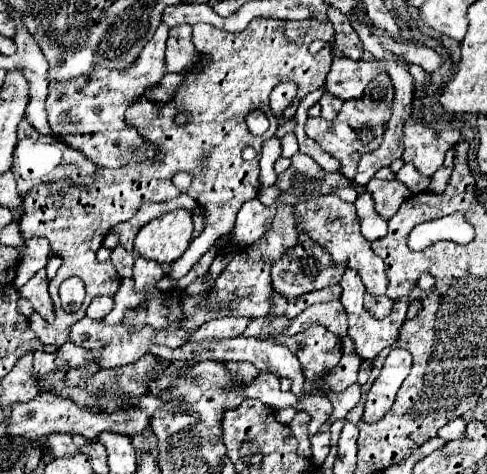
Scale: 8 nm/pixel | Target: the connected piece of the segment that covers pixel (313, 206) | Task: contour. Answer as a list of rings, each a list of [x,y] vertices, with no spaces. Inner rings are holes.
[[[328,194],[328,196],[320,196],[320,198],[312,198],[296,204],[294,214],[296,214],[296,228],[308,234],[314,242],[318,242],[330,256],[334,256],[336,264],[358,270],[368,294],[372,296],[386,294],[388,278],[386,278],[384,262],[372,252],[370,242],[362,236],[354,204],[348,204],[348,202],[344,204],[336,194]]]

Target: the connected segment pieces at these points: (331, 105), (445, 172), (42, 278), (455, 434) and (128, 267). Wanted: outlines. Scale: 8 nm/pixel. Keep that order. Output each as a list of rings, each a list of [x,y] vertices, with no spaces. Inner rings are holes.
[[[324,92],[324,96],[320,98],[320,106],[322,106],[322,114],[320,114],[320,116],[322,116],[324,120],[334,120],[334,118],[338,116],[342,104],[344,104],[344,102],[342,102],[340,98]]]
[[[450,148],[448,152],[446,152],[446,160],[444,160],[444,164],[434,172],[434,176],[432,176],[432,184],[430,184],[430,190],[432,192],[442,192],[444,190],[444,186],[448,184],[448,178],[450,178],[450,174],[452,174],[452,168],[454,168],[454,164],[452,164],[452,158],[454,158],[454,150]]]
[[[46,270],[36,272],[22,288],[18,288],[18,294],[20,298],[26,298],[42,318],[46,318],[48,322],[54,322],[54,310],[52,310],[52,300],[48,294]]]
[[[456,418],[452,422],[448,422],[438,436],[442,436],[444,440],[458,440],[458,438],[464,438],[464,430],[466,430],[466,422],[462,418]]]
[[[118,244],[114,250],[112,250],[112,256],[110,256],[112,264],[116,266],[118,274],[122,278],[130,278],[132,276],[132,266],[134,266],[134,254],[128,252],[122,244]]]

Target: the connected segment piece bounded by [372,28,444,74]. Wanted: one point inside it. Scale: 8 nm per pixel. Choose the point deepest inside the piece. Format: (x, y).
(426, 57)

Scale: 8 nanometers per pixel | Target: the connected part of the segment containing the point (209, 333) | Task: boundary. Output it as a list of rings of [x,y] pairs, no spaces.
[[[224,316],[224,318],[214,318],[210,322],[204,322],[200,328],[190,332],[190,342],[200,342],[206,338],[234,338],[240,336],[244,332],[244,328],[248,326],[250,318],[232,318],[232,316]]]

